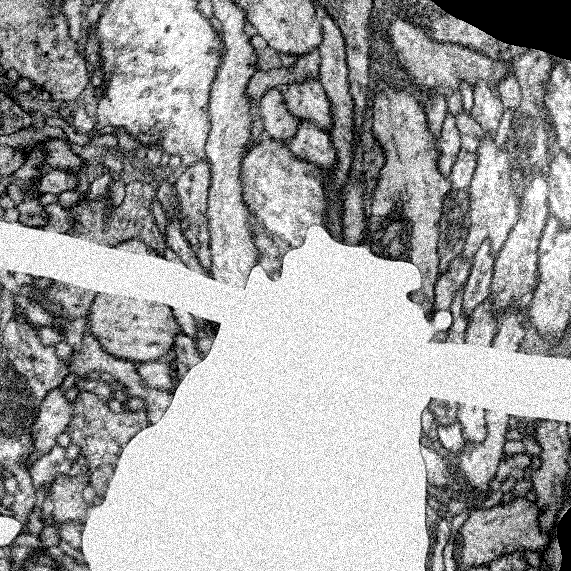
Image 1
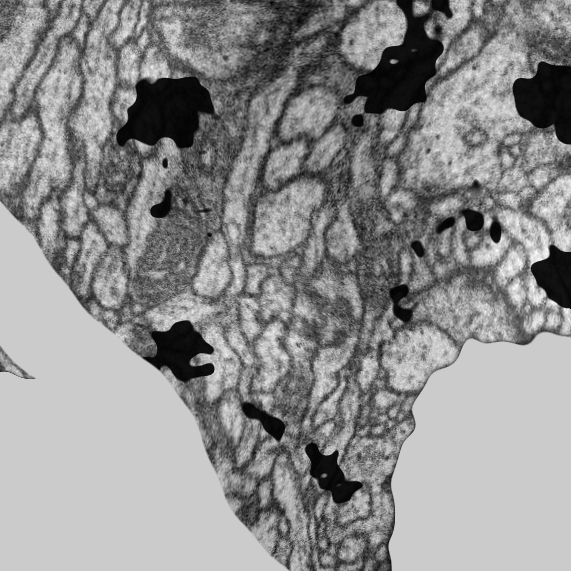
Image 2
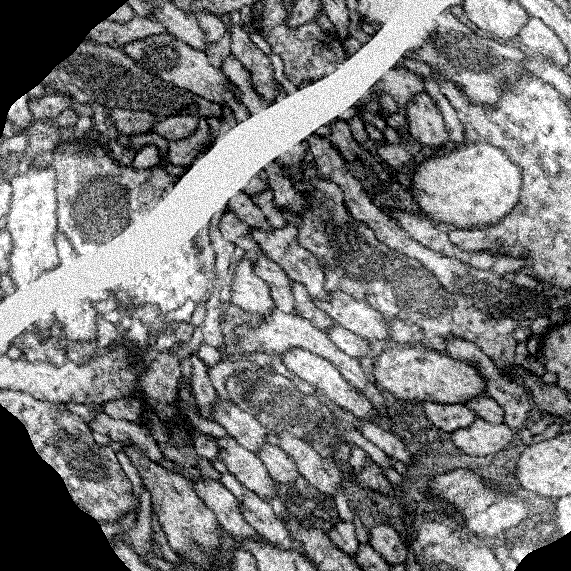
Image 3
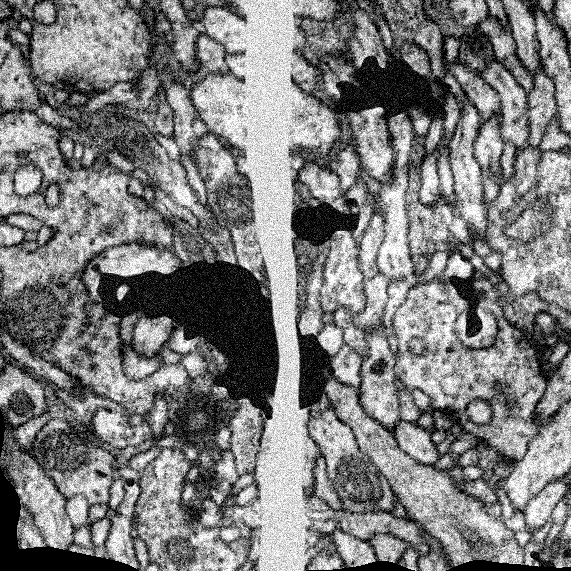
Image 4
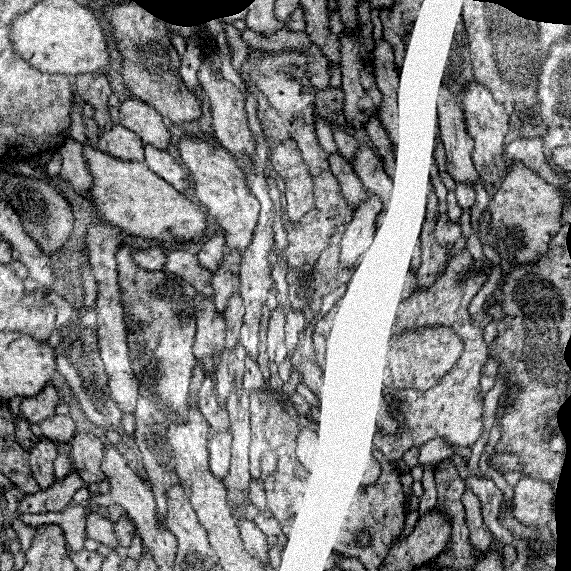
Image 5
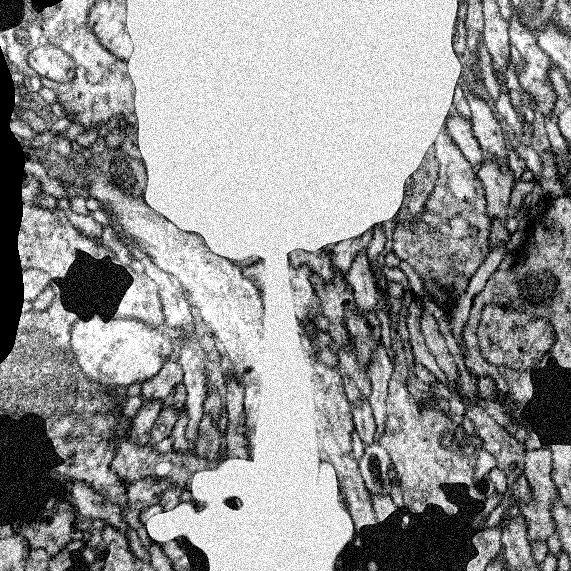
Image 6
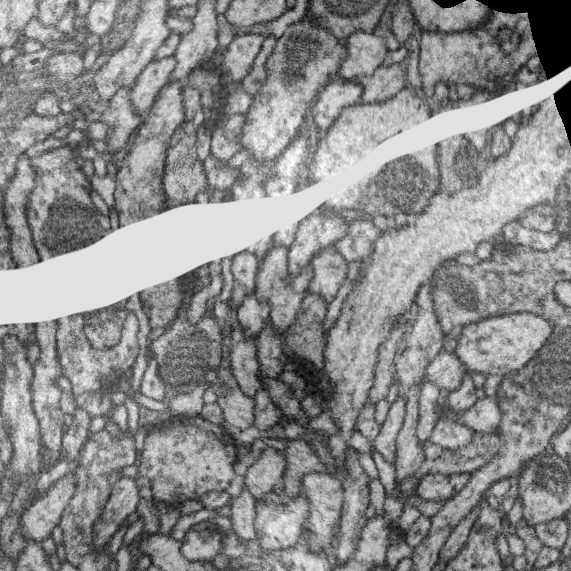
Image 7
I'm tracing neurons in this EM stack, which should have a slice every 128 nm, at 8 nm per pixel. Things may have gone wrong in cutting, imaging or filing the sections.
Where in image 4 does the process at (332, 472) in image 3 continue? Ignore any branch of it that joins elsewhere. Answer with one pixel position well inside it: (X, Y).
(468, 189)

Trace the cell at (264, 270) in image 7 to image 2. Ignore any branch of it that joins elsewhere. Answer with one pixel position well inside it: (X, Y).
(274, 357)

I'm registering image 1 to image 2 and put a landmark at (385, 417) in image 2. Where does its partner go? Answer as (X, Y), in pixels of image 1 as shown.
(131, 394)

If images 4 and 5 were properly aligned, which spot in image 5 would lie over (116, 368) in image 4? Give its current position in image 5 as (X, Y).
(5, 443)

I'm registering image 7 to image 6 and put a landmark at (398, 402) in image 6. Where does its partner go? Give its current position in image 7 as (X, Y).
(224, 398)

